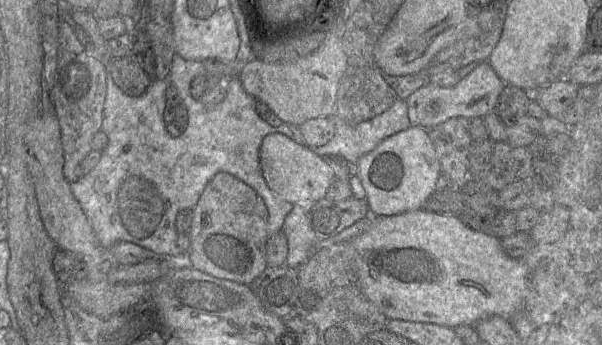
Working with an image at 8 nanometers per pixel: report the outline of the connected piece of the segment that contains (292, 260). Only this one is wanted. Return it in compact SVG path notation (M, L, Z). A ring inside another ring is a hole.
M299 201L286 216L282 226L288 243L286 265L298 269L317 250L317 243L321 241L308 222L308 213L315 204L313 201Z

